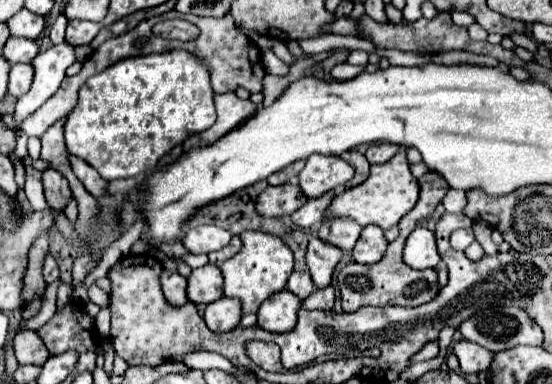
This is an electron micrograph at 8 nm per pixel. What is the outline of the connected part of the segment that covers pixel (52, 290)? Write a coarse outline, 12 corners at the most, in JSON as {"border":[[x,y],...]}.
{"border":[[59,278],[47,285],[42,307],[32,319],[22,322],[20,330],[37,330],[56,312]]}

